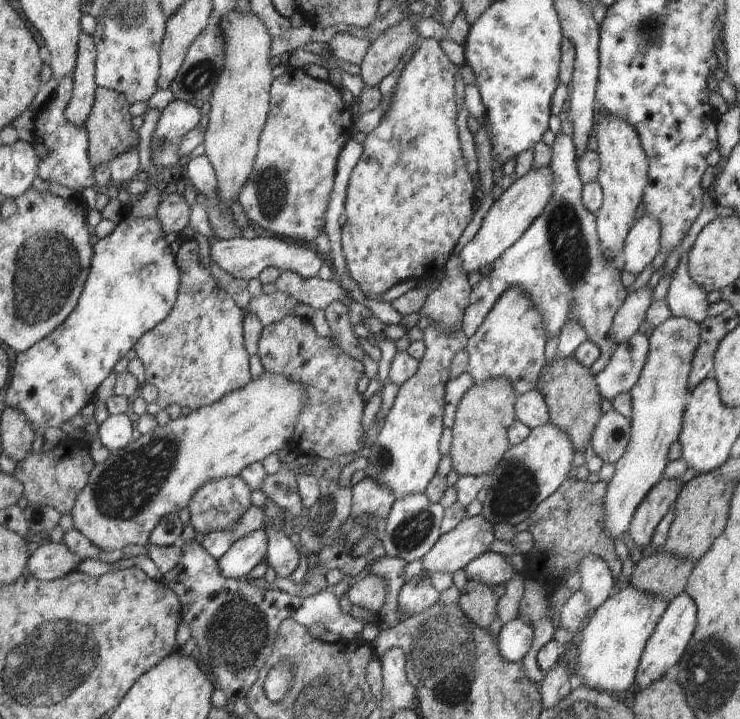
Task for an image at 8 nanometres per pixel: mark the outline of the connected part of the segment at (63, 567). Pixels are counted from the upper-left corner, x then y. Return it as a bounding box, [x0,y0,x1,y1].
[27,538,82,582]

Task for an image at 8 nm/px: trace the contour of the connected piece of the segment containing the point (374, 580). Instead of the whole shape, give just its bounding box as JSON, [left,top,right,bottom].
[346,575,386,615]

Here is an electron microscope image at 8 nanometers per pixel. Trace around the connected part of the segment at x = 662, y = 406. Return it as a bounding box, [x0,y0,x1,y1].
[604,317,700,542]

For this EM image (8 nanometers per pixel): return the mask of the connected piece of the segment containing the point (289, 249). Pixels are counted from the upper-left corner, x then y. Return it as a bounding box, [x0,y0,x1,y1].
[209,232,327,281]

